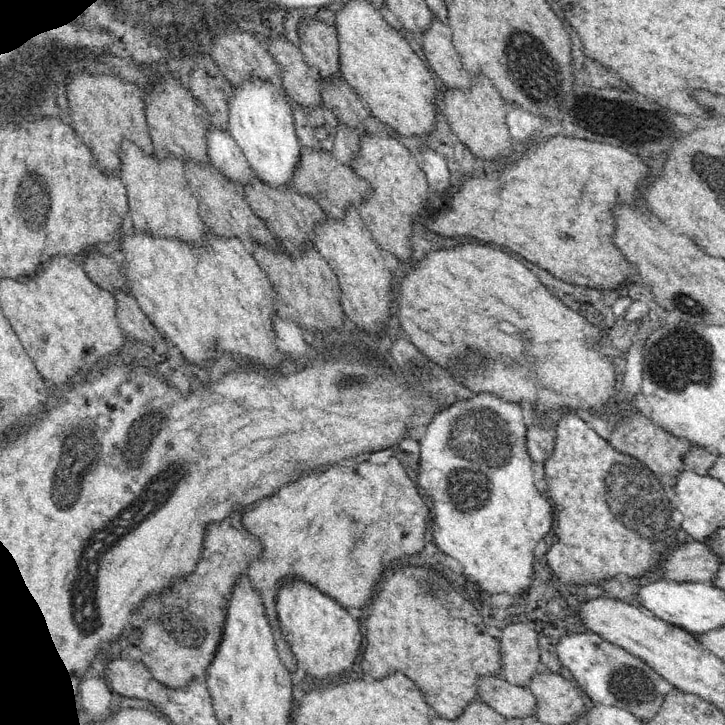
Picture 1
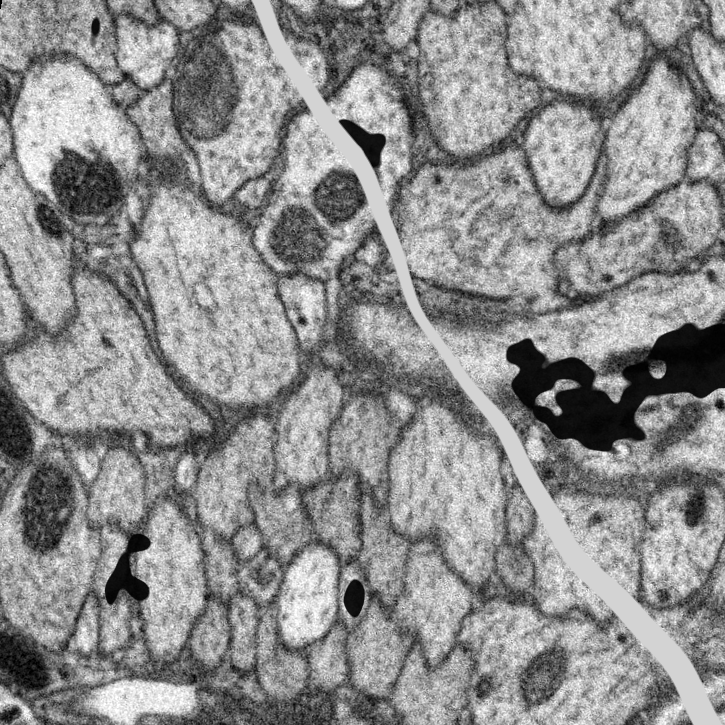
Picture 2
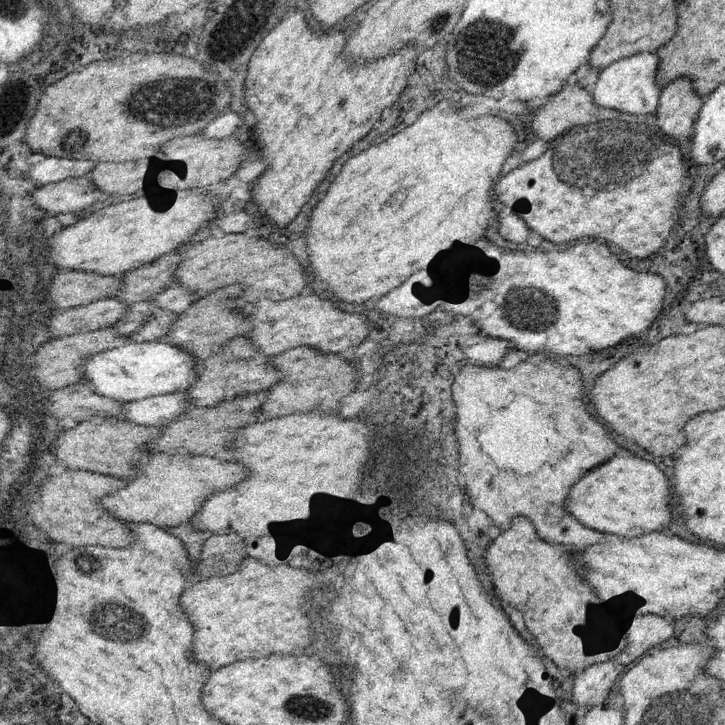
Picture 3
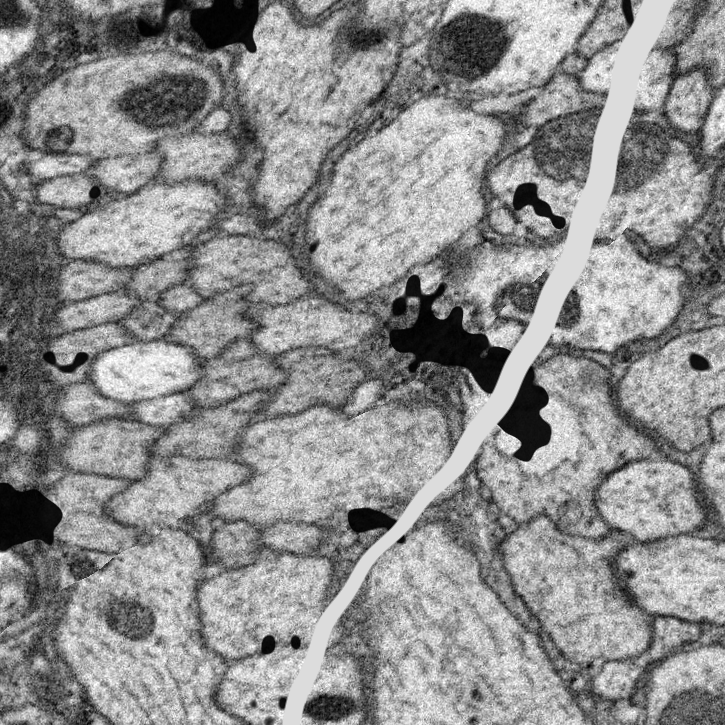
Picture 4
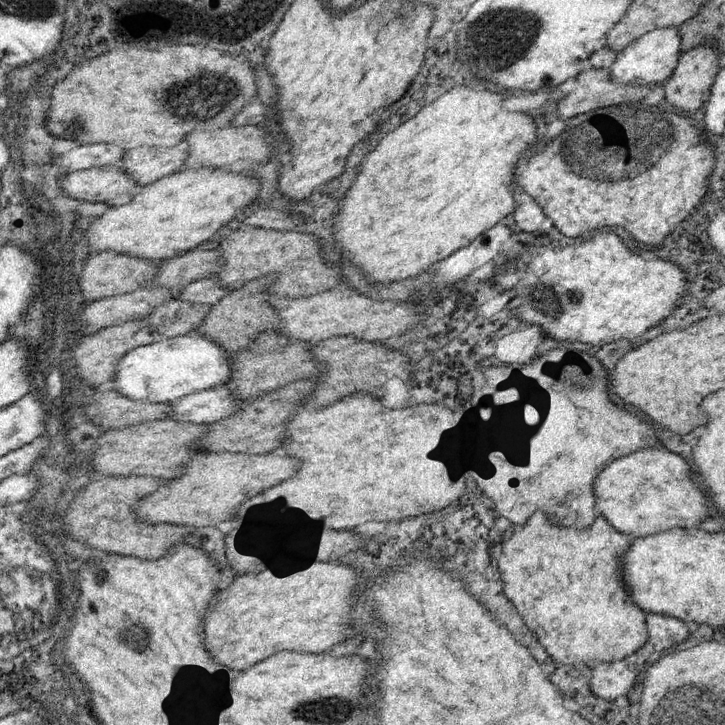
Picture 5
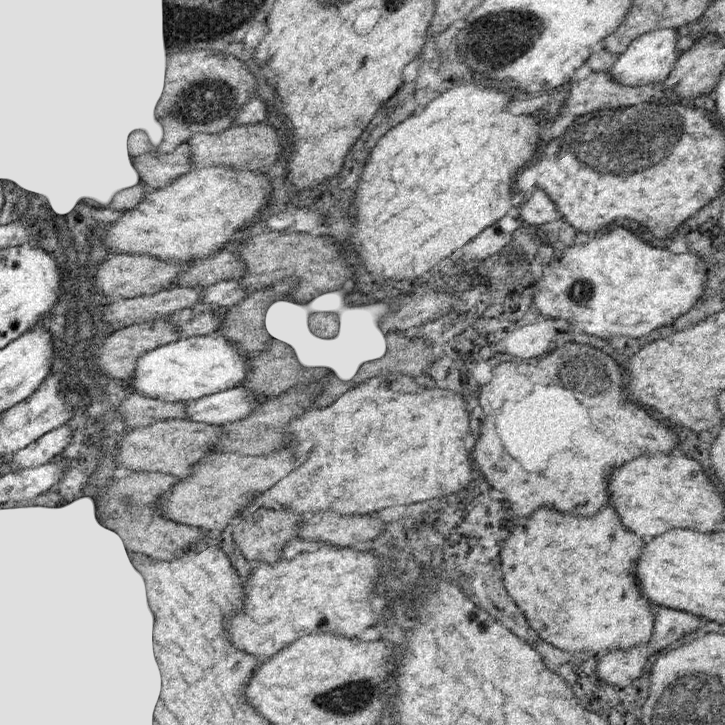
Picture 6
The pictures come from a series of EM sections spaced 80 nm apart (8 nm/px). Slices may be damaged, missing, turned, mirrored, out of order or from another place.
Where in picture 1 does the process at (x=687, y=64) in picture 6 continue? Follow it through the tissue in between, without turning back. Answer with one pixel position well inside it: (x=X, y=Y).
(x=693, y=562)

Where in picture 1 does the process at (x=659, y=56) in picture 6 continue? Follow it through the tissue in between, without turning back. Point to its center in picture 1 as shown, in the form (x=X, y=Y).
(x=707, y=506)

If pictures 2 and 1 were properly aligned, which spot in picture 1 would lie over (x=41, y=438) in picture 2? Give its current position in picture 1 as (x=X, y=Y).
(x=581, y=128)

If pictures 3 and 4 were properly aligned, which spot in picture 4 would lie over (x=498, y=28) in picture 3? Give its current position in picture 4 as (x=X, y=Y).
(x=476, y=28)

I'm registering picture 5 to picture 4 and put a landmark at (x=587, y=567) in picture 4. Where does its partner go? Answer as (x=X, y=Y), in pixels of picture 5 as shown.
(x=575, y=568)

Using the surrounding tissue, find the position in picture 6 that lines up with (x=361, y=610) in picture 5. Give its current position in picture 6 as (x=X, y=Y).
(x=365, y=599)

